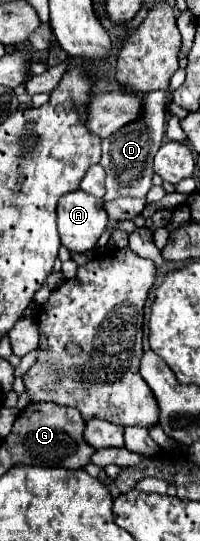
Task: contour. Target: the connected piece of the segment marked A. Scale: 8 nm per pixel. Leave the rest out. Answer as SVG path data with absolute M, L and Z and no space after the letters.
M77 190L59 198L57 226L65 248L71 252L89 252L105 232L107 212L101 200Z

